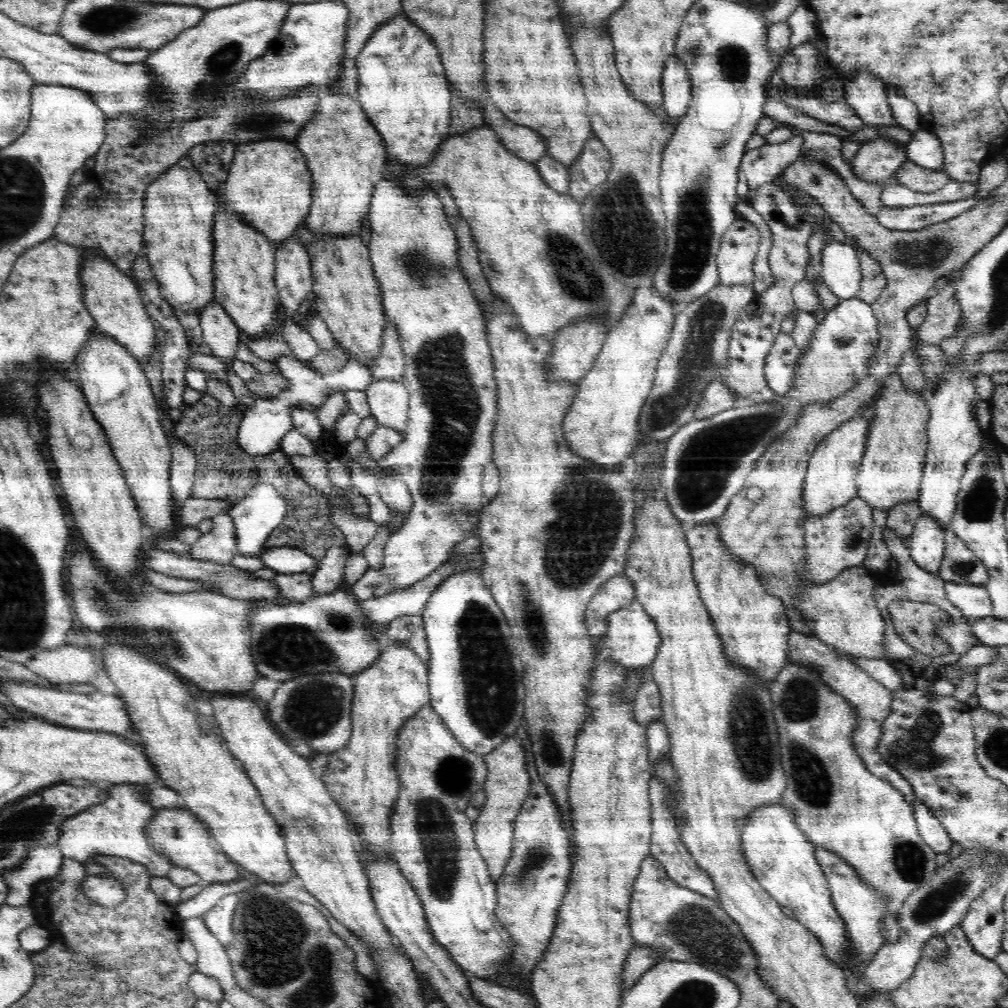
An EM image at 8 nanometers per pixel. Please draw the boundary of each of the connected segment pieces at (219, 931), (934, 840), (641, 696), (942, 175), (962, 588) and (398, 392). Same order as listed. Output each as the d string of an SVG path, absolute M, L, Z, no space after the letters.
M228 894L220 899L217 904L205 912L203 918L205 926L208 930L222 943L222 945L235 947L235 936L232 928L234 911L239 903L239 896Z
M916 800L913 814L918 832L924 842L937 854L950 852L952 837L944 825L934 817L930 808Z
M646 676L636 698L634 698L634 719L648 725L654 720L663 719L662 698L657 683L652 676Z
M910 160L906 161L893 175L900 185L906 185L914 192L938 192L950 182L950 175L944 170L924 168Z
M945 583L947 599L971 620L991 616L993 602L985 586Z
M375 379L365 393L371 408L371 415L378 421L378 424L394 427L403 436L409 411L409 392L403 383Z

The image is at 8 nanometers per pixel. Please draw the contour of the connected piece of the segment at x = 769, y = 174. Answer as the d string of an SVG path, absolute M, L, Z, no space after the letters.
M799 134L786 142L748 149L741 162L741 171L746 175L748 190L773 182L787 166L798 160L804 146L804 138Z

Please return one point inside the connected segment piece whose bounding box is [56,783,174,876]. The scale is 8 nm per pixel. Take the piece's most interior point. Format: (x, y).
(116, 827)

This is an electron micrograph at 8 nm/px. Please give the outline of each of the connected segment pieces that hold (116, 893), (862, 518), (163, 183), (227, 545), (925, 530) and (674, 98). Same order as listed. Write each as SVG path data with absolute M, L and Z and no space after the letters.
M86 872L86 880L82 882L82 893L92 899L92 903L104 907L115 907L123 903L125 890L113 876L91 876Z
M858 496L848 504L832 510L828 515L806 518L804 547L807 553L801 578L805 579L807 584L824 584L841 576L843 569L861 566L869 549L873 528L873 510Z
M188 156L153 180L147 190L143 240L154 279L173 311L200 313L214 296L213 232L218 196L210 191Z
M228 512L220 513L214 517L214 523L215 526L209 533L202 534L198 540L189 544L189 554L196 560L210 561L218 564L231 564L234 556L239 554L233 518Z
M921 512L908 542L911 557L921 570L938 574L946 548L945 531L944 526Z
M672 56L665 63L661 77L663 107L671 117L682 118L688 112L692 98L692 83L687 68L679 58Z

